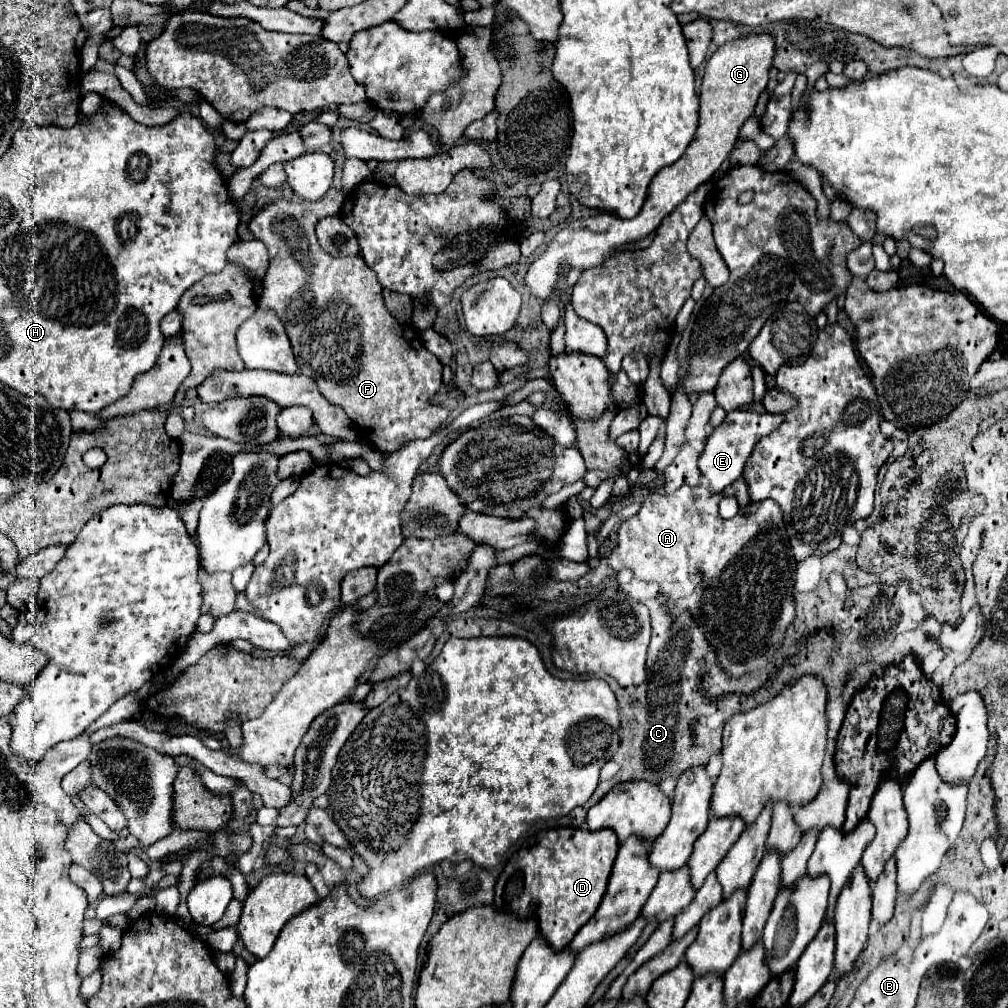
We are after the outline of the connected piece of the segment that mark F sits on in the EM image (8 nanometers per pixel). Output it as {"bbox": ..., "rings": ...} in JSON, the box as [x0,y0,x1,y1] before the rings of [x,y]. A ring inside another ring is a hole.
{"bbox":[249,187,449,453],"rings":[[[333,187],[313,203],[275,201],[269,207],[263,207],[263,213],[251,221],[249,229],[267,245],[271,257],[259,305],[275,311],[283,321],[299,371],[317,383],[321,395],[329,403],[345,409],[367,443],[375,445],[381,453],[393,453],[397,447],[403,447],[403,443],[427,439],[447,421],[449,409],[429,403],[429,397],[433,397],[443,383],[443,365],[423,347],[415,329],[409,327],[409,339],[405,337],[403,325],[397,323],[383,303],[383,287],[379,285],[375,271],[369,269],[361,255],[333,257],[321,251],[315,225],[325,215],[339,215],[343,199],[345,193]]]}

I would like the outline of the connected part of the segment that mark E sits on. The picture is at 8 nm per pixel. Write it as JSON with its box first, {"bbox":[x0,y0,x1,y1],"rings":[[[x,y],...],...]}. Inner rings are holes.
{"bbox":[699,411,783,493],"rings":[[[731,411],[731,413],[727,413],[723,425],[711,433],[711,437],[705,443],[705,449],[699,455],[699,469],[717,493],[741,477],[745,463],[747,463],[753,447],[757,445],[757,441],[761,437],[769,435],[775,427],[779,427],[781,419],[783,419],[783,413],[767,413],[767,411],[765,413],[755,413],[755,411]]]}

